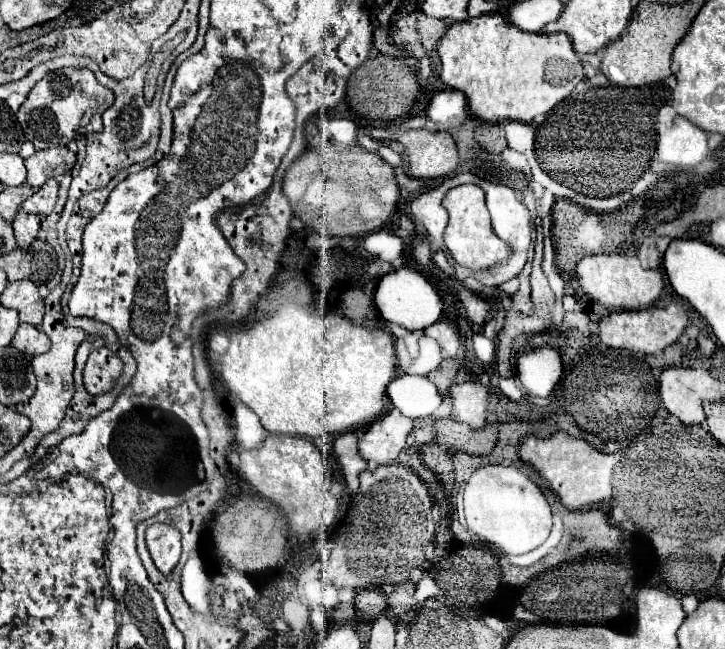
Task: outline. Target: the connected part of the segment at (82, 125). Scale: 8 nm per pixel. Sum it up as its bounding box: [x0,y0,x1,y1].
[18,69,114,149]

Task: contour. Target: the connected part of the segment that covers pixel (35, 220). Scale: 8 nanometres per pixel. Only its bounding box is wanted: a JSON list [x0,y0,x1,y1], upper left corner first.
[14,211,40,249]

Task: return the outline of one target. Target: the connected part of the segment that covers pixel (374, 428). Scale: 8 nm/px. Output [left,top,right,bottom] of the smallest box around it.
[358,409,414,465]

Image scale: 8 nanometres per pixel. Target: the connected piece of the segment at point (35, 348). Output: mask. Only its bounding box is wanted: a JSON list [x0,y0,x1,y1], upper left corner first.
[12,323,50,355]

